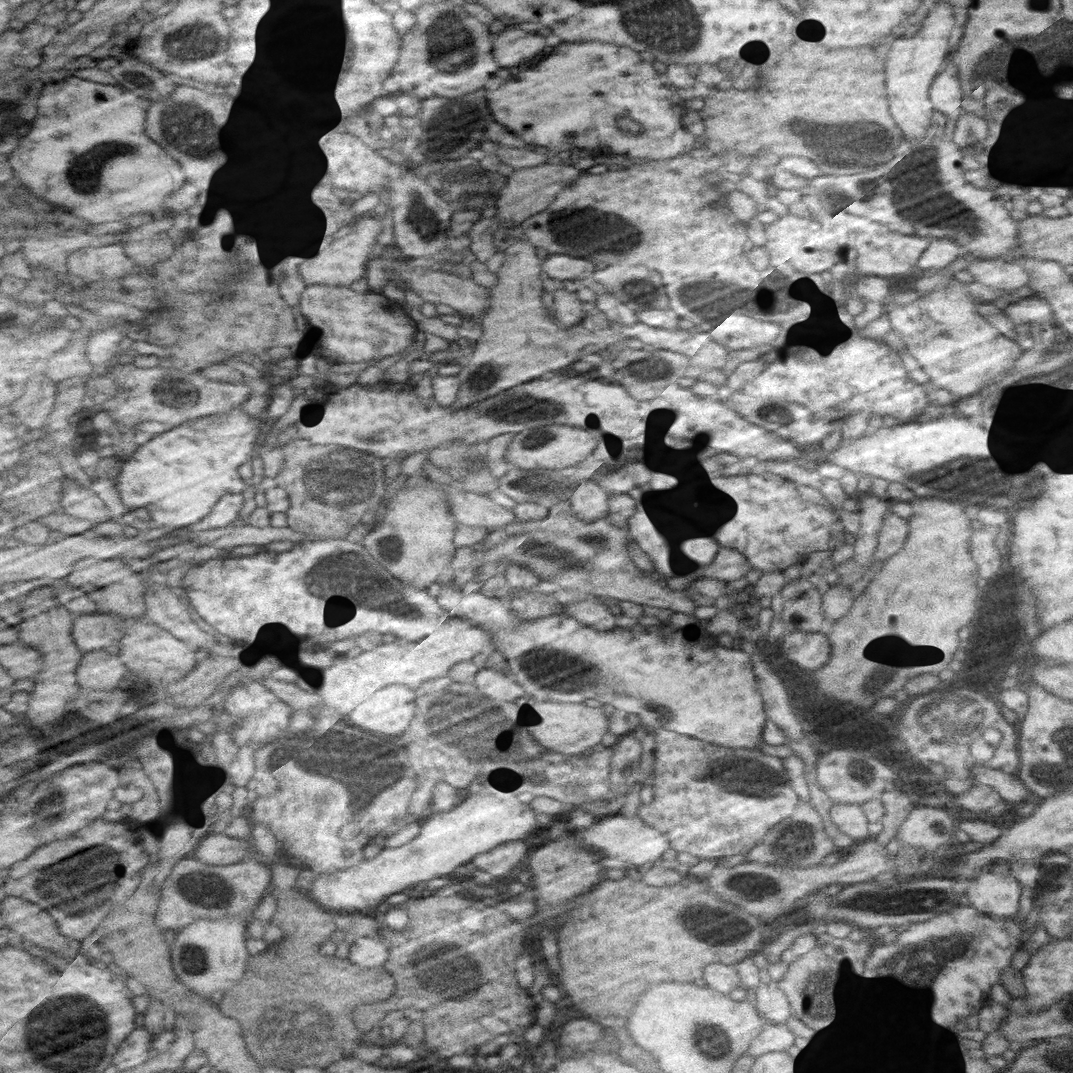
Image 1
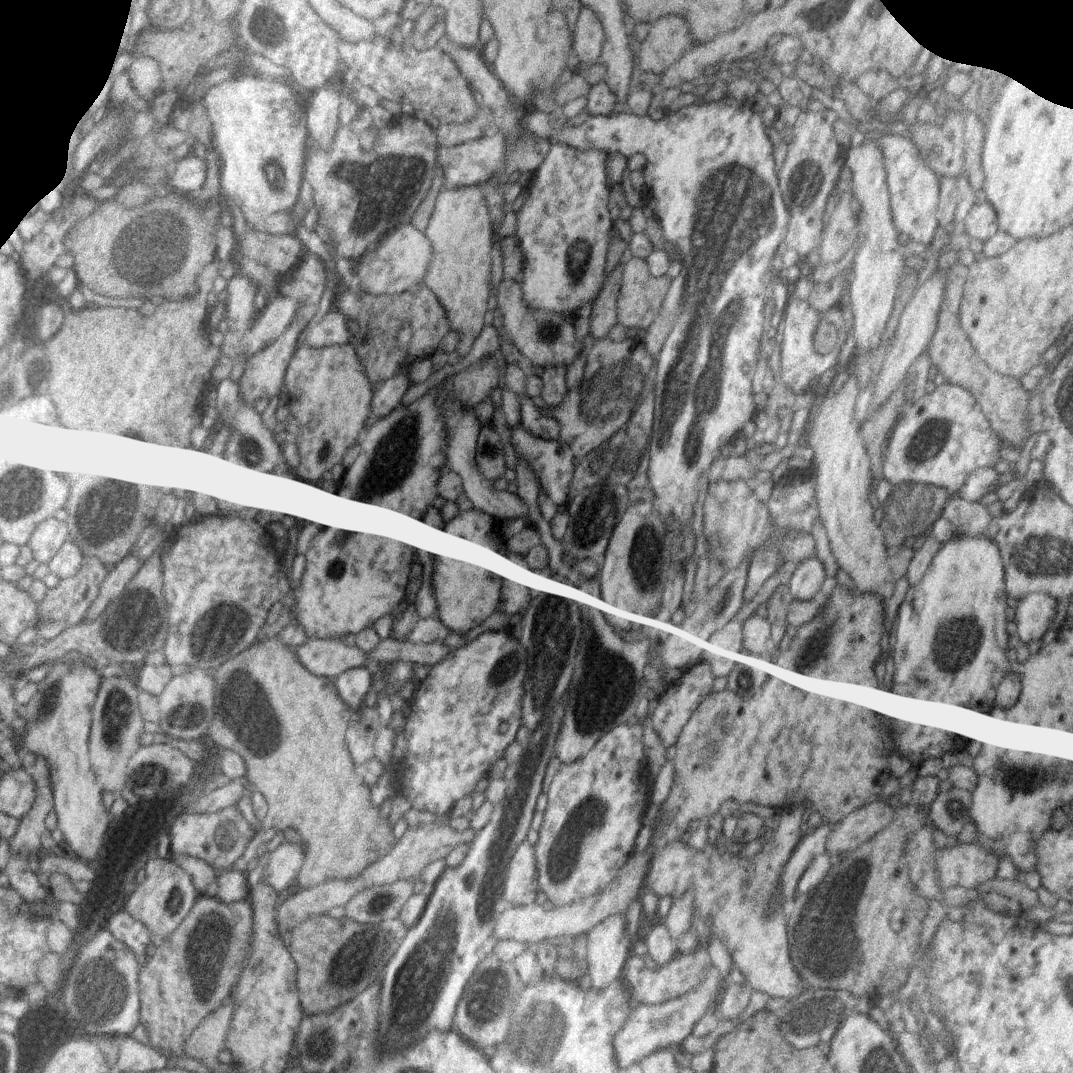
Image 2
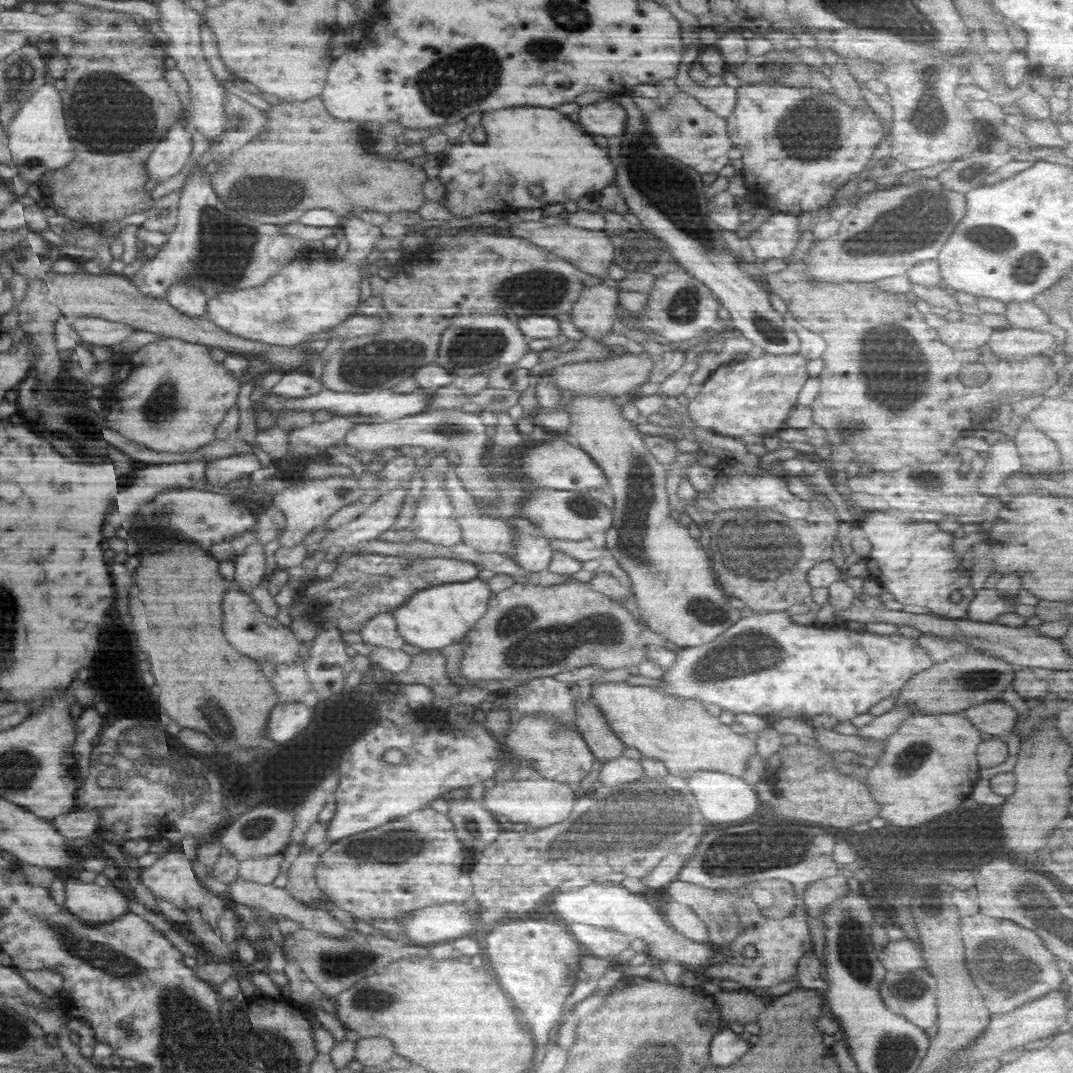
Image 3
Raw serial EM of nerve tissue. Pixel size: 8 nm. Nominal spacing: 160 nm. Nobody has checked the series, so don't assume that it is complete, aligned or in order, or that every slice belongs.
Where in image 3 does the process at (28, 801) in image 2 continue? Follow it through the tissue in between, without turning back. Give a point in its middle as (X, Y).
(90, 902)

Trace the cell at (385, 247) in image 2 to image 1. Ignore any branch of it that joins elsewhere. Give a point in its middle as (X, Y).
(389, 712)

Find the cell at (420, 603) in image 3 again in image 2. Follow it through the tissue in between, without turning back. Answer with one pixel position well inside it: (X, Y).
(467, 577)

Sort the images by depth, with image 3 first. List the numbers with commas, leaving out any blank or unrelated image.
3, 1, 2

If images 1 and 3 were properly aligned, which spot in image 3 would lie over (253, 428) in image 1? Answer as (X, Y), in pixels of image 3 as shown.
(851, 507)

